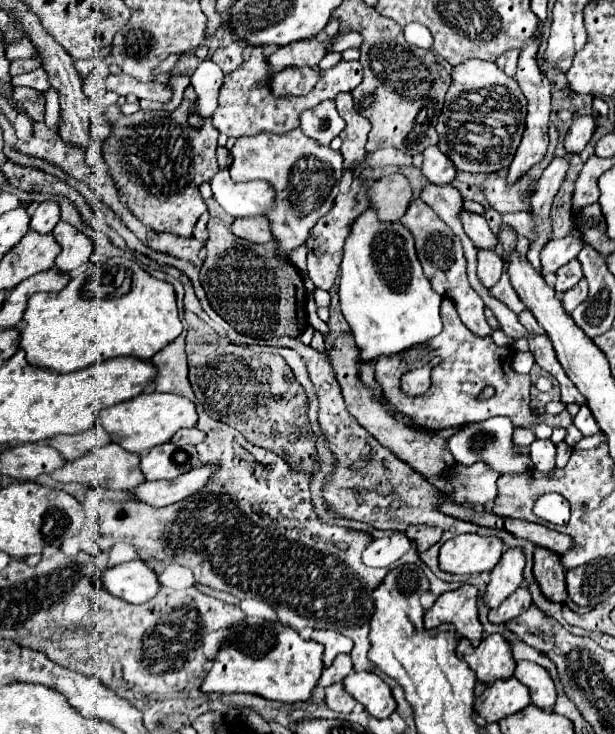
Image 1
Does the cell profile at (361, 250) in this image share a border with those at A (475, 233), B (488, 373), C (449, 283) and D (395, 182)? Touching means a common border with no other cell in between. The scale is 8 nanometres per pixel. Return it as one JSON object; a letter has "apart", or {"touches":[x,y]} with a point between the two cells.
{"A":"apart","B":{"touches":[435,335]},"C":{"touches":[420,260]},"D":{"touches":[383,219]}}

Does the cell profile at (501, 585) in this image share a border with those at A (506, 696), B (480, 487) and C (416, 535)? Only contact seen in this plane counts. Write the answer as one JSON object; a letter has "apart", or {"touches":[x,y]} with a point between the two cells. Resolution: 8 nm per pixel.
{"A":"apart","B":"apart","C":"apart"}

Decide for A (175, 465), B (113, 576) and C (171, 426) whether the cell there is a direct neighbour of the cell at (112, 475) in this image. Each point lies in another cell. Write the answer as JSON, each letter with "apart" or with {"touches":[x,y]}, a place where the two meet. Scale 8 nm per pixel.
{"A":{"touches":[139,468]},"B":"apart","C":{"touches":[125,450]}}

